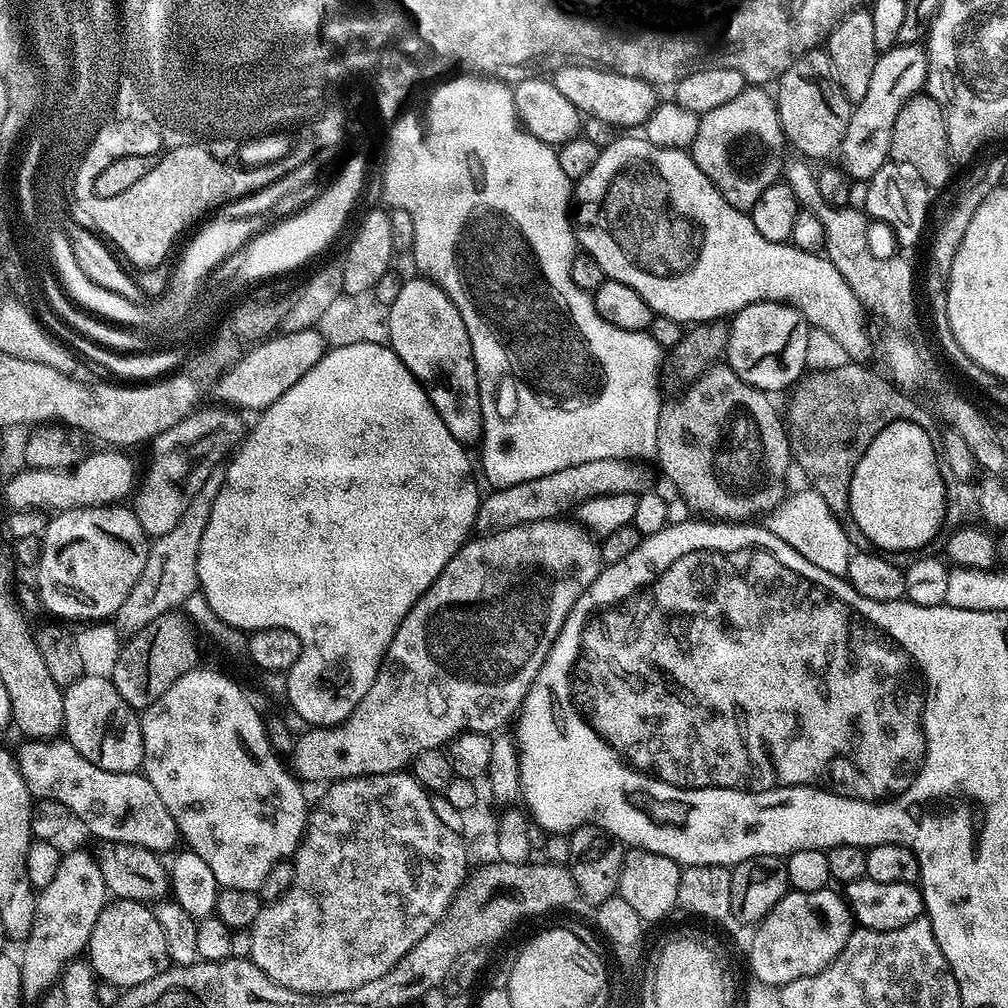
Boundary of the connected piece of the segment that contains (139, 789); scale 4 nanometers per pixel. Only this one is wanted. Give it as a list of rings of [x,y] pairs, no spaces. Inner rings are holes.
[[[67,739],[23,741],[17,753],[20,773],[36,800],[62,802],[103,842],[133,844],[157,854],[165,854],[181,839],[174,814],[166,810],[166,802],[139,771],[115,772],[94,766]]]

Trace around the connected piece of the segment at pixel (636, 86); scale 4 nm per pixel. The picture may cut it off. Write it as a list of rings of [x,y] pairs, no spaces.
[[[568,64],[564,68],[559,68],[558,71],[551,73],[550,79],[554,86],[558,86],[558,91],[564,97],[570,98],[570,102],[574,102],[574,106],[585,117],[593,116],[594,119],[601,120],[604,124],[613,124],[614,127],[620,128],[616,130],[639,129],[650,119],[652,112],[658,105],[657,89],[653,85],[638,78],[630,78],[612,72],[609,68],[593,68],[591,64]]]

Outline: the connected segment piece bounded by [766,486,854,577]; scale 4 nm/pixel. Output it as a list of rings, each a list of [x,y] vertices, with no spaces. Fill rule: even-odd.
[[[805,487],[805,492],[794,493],[793,491],[791,495],[787,497],[783,507],[772,512],[766,524],[775,536],[782,538],[782,542],[786,542],[786,546],[798,550],[798,554],[802,554],[802,558],[806,558],[806,562],[814,562],[814,566],[826,570],[826,574],[847,577],[850,558],[854,551],[853,546],[846,538],[846,530],[842,530],[840,520],[834,518],[834,514],[830,514],[830,506],[826,506],[822,494],[815,492],[812,487]]]

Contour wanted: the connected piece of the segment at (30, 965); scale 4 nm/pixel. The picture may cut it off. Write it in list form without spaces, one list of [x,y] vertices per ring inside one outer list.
[[[88,852],[61,855],[58,874],[50,886],[39,889],[36,898],[36,920],[27,940],[23,941],[24,953],[19,953],[20,973],[25,993],[36,998],[59,981],[60,973],[68,961],[83,953],[88,947],[91,931],[99,914],[109,904],[110,893],[100,861]]]

